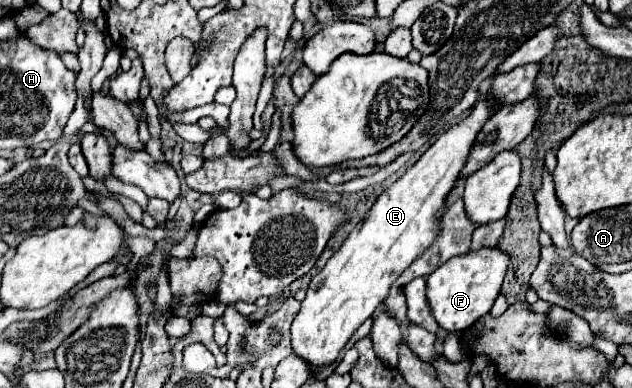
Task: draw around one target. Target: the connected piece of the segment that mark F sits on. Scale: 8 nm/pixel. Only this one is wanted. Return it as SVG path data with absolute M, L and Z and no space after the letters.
M497 247L481 249L477 253L469 251L465 255L453 257L451 261L445 261L445 265L439 265L427 277L427 303L439 327L445 331L465 333L469 327L473 327L473 323L487 315L501 291L507 265L509 257L505 257Z

